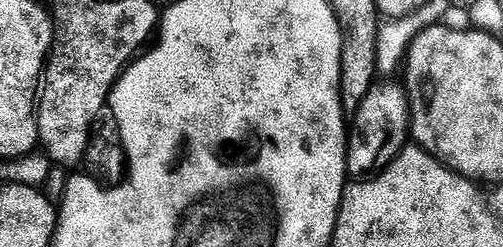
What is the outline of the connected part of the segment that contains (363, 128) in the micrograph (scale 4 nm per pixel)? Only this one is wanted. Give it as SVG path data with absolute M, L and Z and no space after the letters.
M385 84L374 85L351 121L345 152L345 168L350 179L364 180L380 174L407 145L411 134L409 99L404 89L397 84L391 84L391 92L383 92Z

